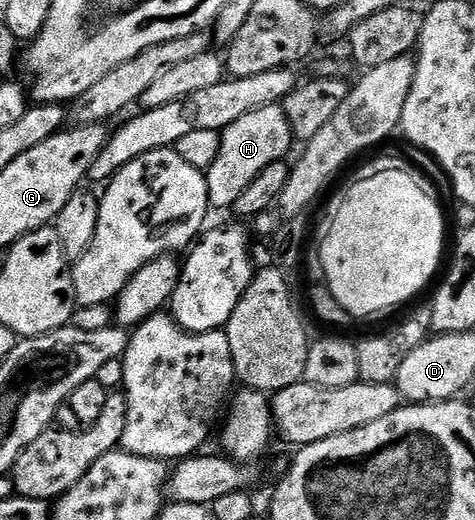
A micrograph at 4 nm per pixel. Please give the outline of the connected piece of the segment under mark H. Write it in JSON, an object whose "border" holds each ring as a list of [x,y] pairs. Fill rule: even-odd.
{"border":[[[271,104],[262,110],[242,114],[238,122],[220,133],[218,158],[214,158],[212,165],[206,169],[209,205],[213,209],[231,209],[232,204],[238,202],[242,190],[246,190],[246,186],[250,186],[250,182],[254,182],[254,178],[258,178],[258,174],[266,170],[266,166],[287,157],[292,144],[294,145],[294,137],[290,122],[280,104]]]}

